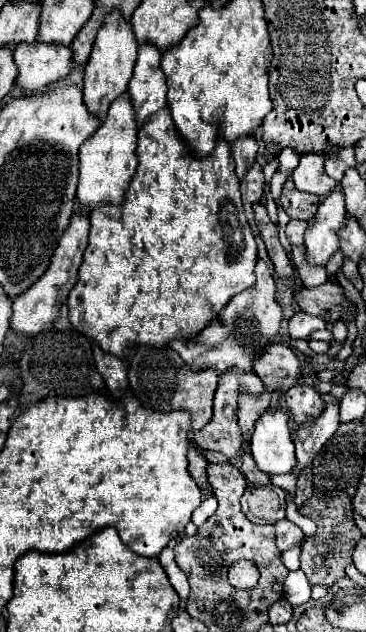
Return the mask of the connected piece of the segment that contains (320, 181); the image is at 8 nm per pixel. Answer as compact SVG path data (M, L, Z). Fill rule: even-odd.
M303 154L299 160L299 166L293 170L293 182L295 188L301 192L317 194L319 198L325 198L333 192L337 182L329 178L323 170L323 156L321 154Z

